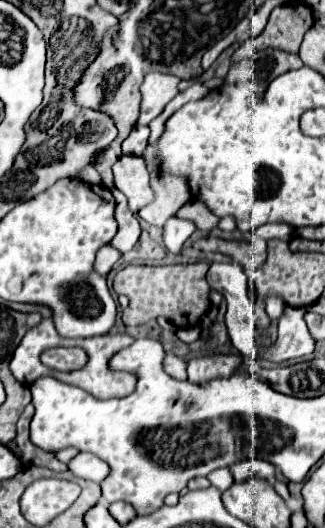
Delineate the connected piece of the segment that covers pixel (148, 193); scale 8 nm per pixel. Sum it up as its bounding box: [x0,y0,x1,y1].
[114,156,154,212]

